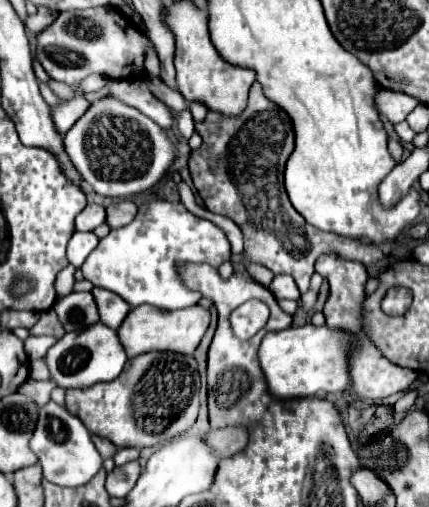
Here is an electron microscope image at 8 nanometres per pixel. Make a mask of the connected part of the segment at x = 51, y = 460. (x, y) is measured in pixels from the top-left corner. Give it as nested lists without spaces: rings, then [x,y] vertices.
[[[53,401],[41,407],[37,429],[31,437],[31,449],[39,457],[39,463],[43,467],[43,477],[61,487],[87,485],[103,467],[103,457],[95,449],[91,441],[91,433],[83,425],[83,421],[71,415],[65,407],[55,405]]]

